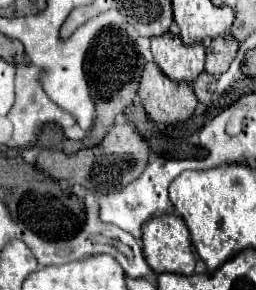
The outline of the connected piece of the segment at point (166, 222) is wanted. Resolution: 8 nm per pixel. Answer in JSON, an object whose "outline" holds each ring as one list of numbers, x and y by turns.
{"outline":[[162,214,142,228,144,258,156,274,194,274,196,258,192,252,190,232,176,214]]}

